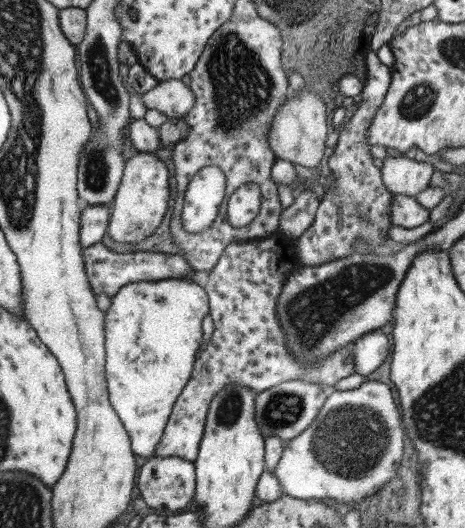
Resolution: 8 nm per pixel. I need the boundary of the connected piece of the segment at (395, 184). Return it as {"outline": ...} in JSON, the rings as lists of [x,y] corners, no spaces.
{"outline":[[[387,157],[380,168],[384,187],[392,194],[415,196],[428,186],[434,167],[404,157]]]}

